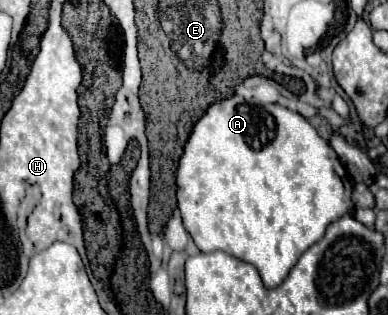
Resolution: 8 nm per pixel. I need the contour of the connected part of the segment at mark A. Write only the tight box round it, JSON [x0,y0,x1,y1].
[177,94,353,288]

